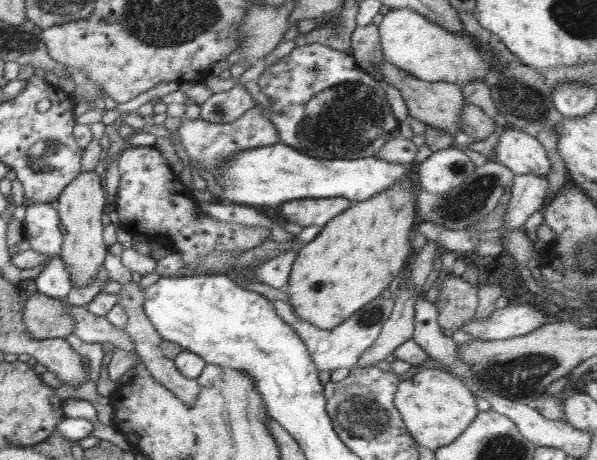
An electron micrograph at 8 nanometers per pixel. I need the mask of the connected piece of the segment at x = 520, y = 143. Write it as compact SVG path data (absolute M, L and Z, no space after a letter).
M513 127L503 129L491 159L509 166L516 175L547 178L551 173L551 160L543 144L532 135Z

